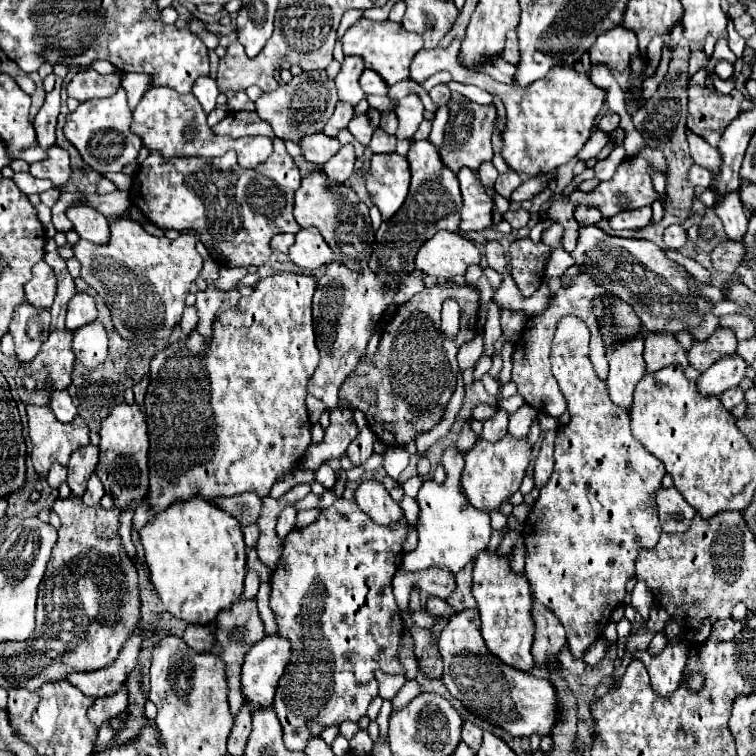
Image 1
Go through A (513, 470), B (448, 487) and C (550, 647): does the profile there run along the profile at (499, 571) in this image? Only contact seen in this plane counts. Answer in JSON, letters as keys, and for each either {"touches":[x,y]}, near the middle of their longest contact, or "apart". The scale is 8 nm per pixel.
{"A":"apart","B":{"touches":[480,553]},"C":{"touches":[533,634]}}

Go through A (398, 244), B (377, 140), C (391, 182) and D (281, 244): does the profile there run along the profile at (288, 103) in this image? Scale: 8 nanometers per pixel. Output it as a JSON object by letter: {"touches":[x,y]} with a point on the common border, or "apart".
{"A":"apart","B":"apart","C":"apart","D":"apart"}

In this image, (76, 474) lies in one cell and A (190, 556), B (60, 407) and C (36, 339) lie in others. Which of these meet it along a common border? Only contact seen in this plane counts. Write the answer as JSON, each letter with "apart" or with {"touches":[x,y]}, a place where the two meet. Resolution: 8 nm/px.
{"A":"apart","B":"apart","C":"apart"}

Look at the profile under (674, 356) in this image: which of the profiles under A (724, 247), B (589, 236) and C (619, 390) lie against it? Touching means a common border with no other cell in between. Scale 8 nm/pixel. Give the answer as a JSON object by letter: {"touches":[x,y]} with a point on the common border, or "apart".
{"A":"apart","B":{"touches":[659,332]},"C":{"touches":[642,354]}}

